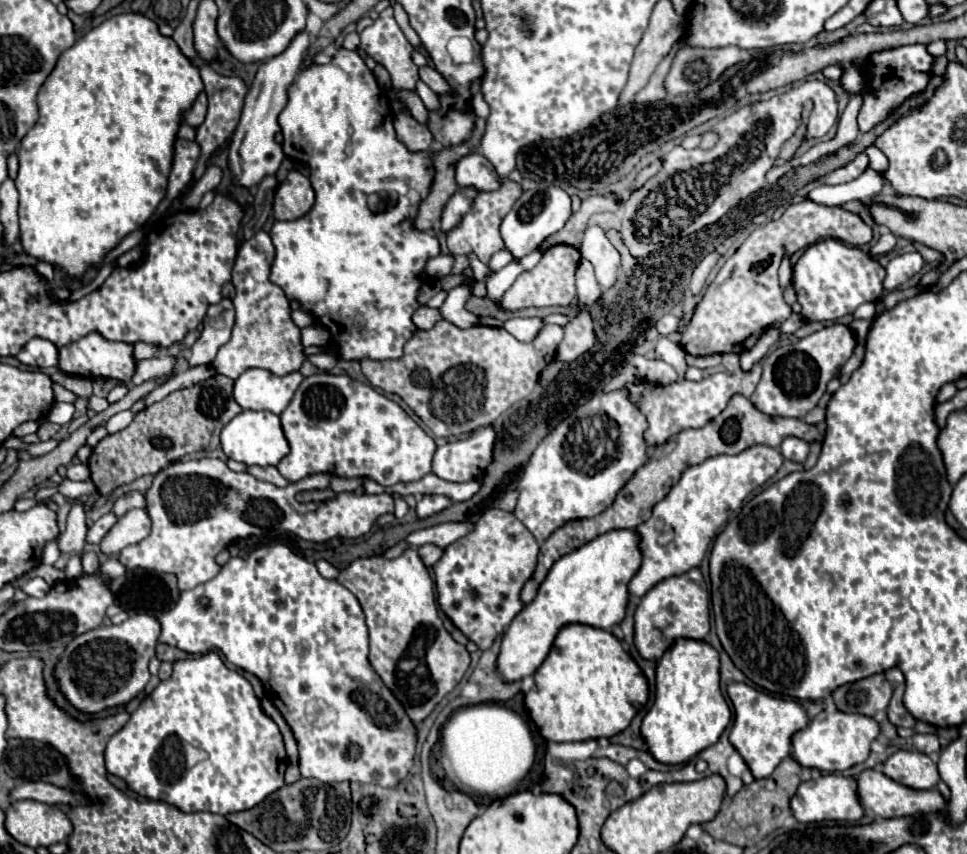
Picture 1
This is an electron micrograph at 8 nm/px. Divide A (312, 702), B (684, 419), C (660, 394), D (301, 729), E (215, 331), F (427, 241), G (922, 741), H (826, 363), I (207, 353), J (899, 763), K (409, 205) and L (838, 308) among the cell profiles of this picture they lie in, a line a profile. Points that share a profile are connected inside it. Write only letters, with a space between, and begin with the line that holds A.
A D
B C
E I
F K
G
H
J
L

